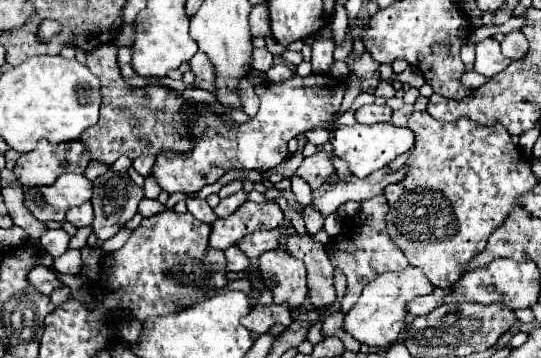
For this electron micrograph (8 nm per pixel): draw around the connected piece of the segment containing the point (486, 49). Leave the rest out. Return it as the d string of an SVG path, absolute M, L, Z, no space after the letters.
M486 39L476 43L476 63L474 63L474 71L486 75L486 77L494 77L496 73L504 71L506 65L510 65L512 59L504 57L500 51L500 43L496 39Z

